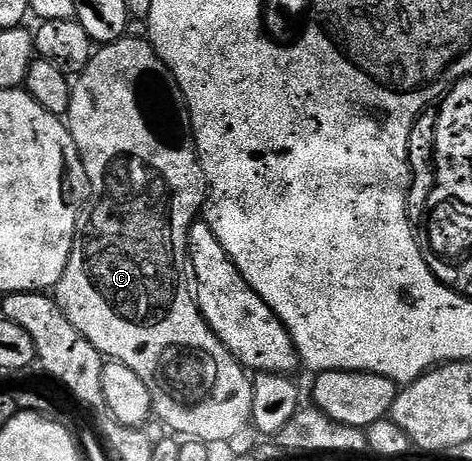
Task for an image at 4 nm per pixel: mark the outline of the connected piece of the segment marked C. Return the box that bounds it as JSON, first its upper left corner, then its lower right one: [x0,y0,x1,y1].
[53,36,253,444]

